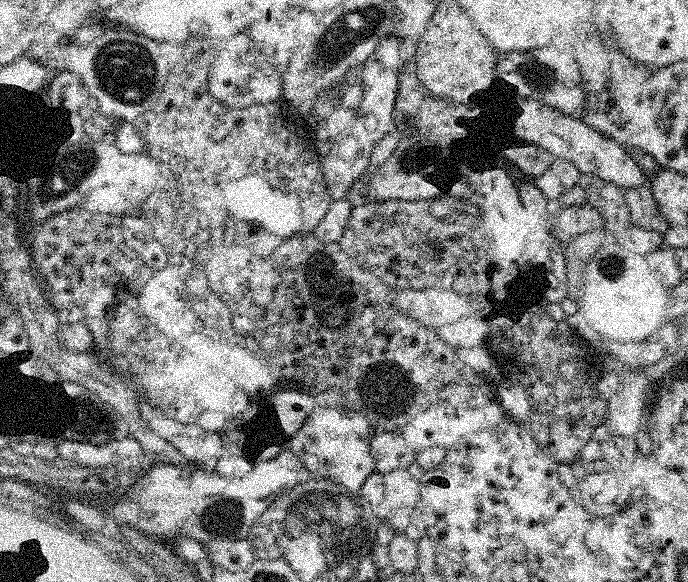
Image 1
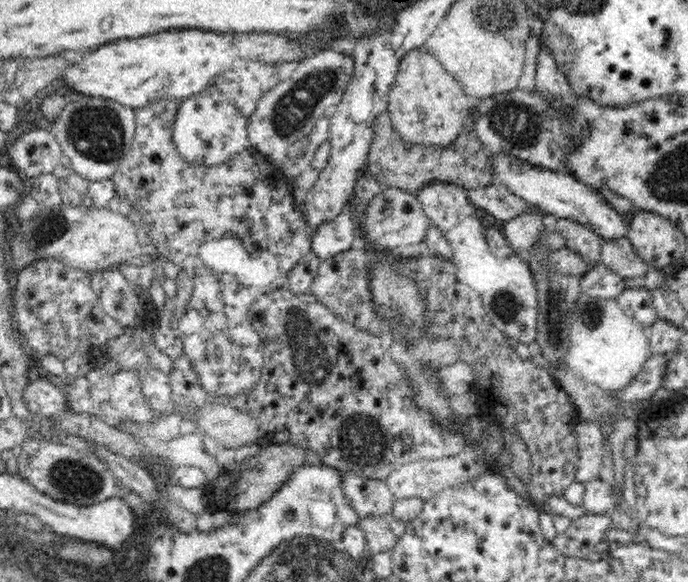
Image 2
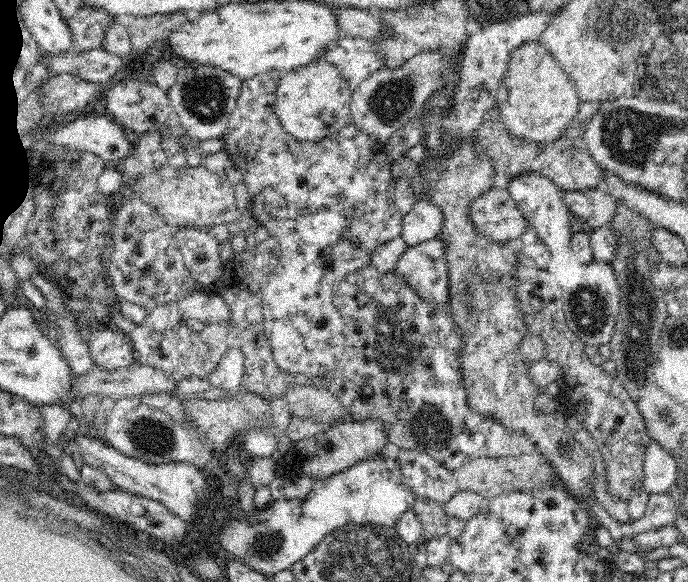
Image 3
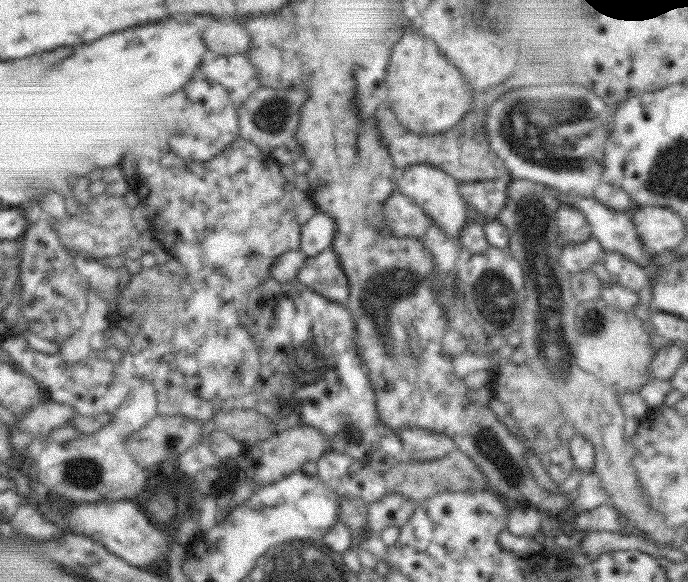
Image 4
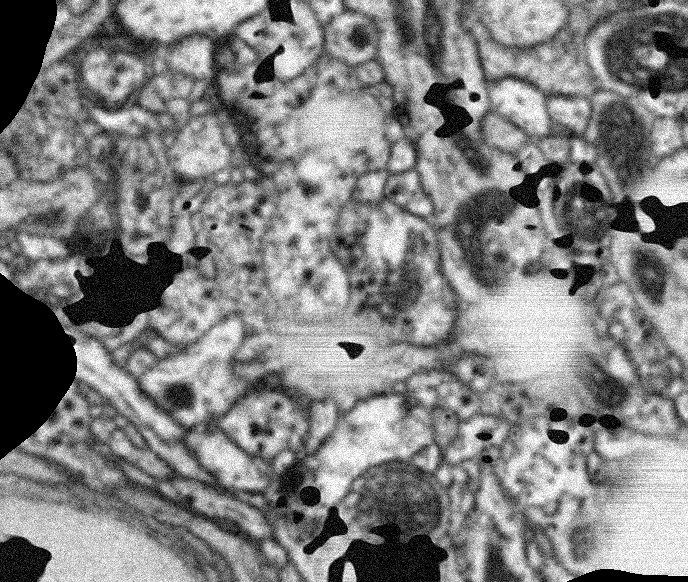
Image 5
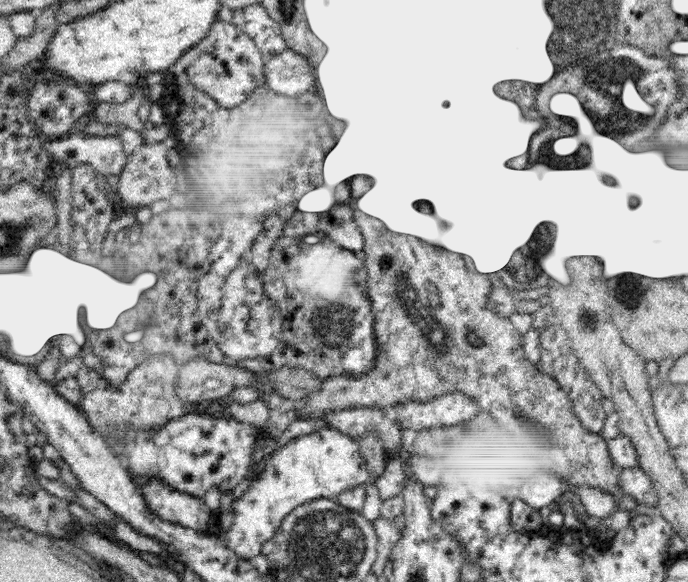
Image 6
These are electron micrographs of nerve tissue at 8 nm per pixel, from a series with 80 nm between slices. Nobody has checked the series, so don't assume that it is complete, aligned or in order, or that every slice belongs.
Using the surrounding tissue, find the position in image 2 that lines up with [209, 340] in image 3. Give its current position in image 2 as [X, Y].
[130, 377]

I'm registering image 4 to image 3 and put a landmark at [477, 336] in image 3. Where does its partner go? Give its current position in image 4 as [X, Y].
[389, 338]

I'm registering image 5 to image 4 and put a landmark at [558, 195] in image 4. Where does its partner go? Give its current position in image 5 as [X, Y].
[648, 110]

